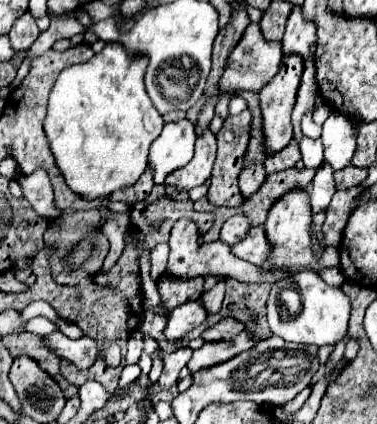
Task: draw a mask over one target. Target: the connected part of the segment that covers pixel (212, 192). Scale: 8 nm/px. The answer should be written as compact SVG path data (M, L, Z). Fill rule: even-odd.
M249 110L237 114L237 116L229 116L225 118L219 134L217 134L217 160L215 160L215 168L211 174L211 186L207 192L207 200L213 206L241 206L243 204L243 196L239 192L237 186L237 178L241 172L241 164L243 164L243 154L247 150L247 142L249 142L249 124L251 124L251 114Z

